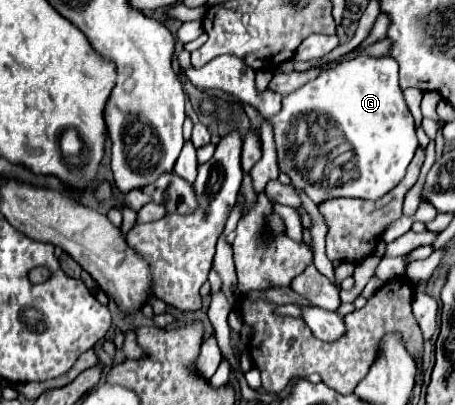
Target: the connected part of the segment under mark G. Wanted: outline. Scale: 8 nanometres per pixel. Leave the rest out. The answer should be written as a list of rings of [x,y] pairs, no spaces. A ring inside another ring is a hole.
[[[356,57],[340,63],[336,69],[324,71],[314,81],[286,95],[282,99],[282,111],[270,117],[270,121],[276,133],[280,171],[288,173],[292,185],[306,191],[314,203],[322,203],[332,197],[358,197],[370,201],[380,199],[404,179],[406,167],[418,149],[414,147],[414,117],[398,83],[398,63],[390,57]],[[342,143],[350,145],[350,155],[330,157],[330,151]],[[314,171],[322,171],[322,177],[316,177]]]

